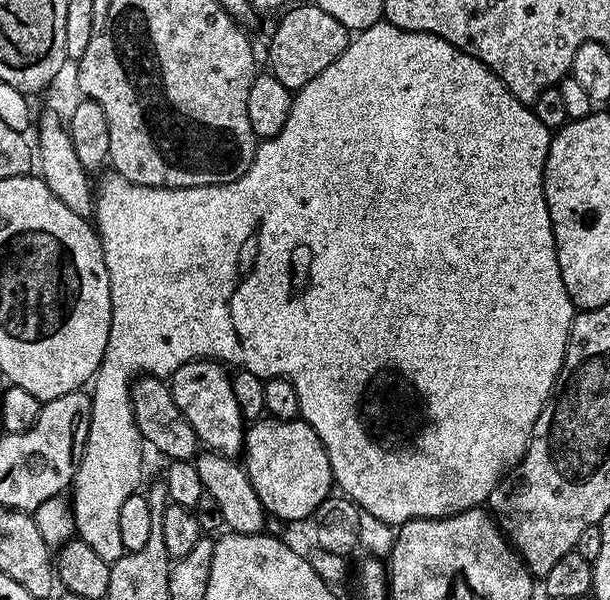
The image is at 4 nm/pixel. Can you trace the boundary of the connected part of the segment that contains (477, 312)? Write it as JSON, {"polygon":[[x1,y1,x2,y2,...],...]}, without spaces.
{"polygon":[[381,19,381,20,379,20,379,21,377,21,377,22,376,22,376,24,374,24,374,25,371,25,371,27,370,27,370,28,369,28,369,29,361,29,361,30,359,30,359,32,357,32,357,33,356,33,356,34,355,34,355,36,353,36,353,37,352,37,352,38,351,38,351,40,349,40,349,43,348,43,348,46,347,46,347,47,346,47,346,51,342,51,342,55,338,55,338,59,334,59,334,63,330,63,330,67,326,67,326,71,322,71,322,75,314,75,314,79,310,79,310,83,306,83,306,87,302,87,302,88,301,88,301,89,300,89,300,90,298,90,298,92,297,92,297,93,296,93,296,94,295,94,295,96,293,96,293,99,292,99,292,106,291,106,291,107,290,107,290,115,289,115,289,116,288,116,288,118,287,118,287,119,286,119,286,124,284,124,284,125,283,125,283,126,282,126,282,131,278,131,278,135,274,135,274,136,273,136,273,137,270,137,270,138,267,138,267,139,264,139,264,140,261,140,261,141,260,141,260,142,259,142,259,144,257,144,257,146,256,146,256,154,255,154,255,155,254,155,254,163,250,163,250,167,249,167,249,168,248,168,248,173,247,173,247,174,246,174,246,175,242,175,242,176,241,176,241,177,240,177,240,178,239,178,239,179,238,179,238,180,236,180,236,181,235,181,235,182,234,182,234,183,226,183,226,184,225,184,225,185,195,185,195,186,194,186,194,187,190,187,190,188,189,188,189,189,161,189,161,188,160,188,160,186,159,186,159,185,139,185,139,184,138,184,138,183,130,183,130,179,126,179,126,178,125,178,125,177,124,177,124,176,123,176,123,175,122,175,122,174,121,174,121,173,117,173,117,172,115,172,115,171,108,171,108,174,106,174,106,175,105,175,105,177,104,177,104,178,102,178,102,179,101,179,101,181,100,181,100,190,99,190,99,187,98,187,98,188,97,188,97,189,96,189,96,190,95,190,95,193,94,193,94,228,95,228,95,230,96,230,96,232,97,232,97,234,98,234,98,236,99,236,99,238,100,238,100,246,101,246,101,247,102,247,102,251,103,251,103,252,104,252,104,262,105,262,105,263,106,263,106,271,107,271,107,272,108,272,108,275,109,275,109,277,110,277,110,299,111,299,111,300,112,300,112,318,111,318,111,319,110,319,110,331,111,331,111,332,112,332,112,334,111,334,111,335,110,335,110,336,109,336,109,337,108,337,108,342,107,342,107,343,106,343,106,351,105,351,105,352,104,352,104,364,103,364,103,365,101,365,101,366,100,366,100,369,99,369,99,371,97,371,97,373,96,373,96,376,95,376,95,378,94,378,94,380,93,380,93,381,92,381,92,382,91,382,91,385,90,385,90,396,91,396,91,398,92,398,92,410,91,410,91,411,90,411,90,431,89,431,89,432,88,432,88,434,87,434,87,435,86,435,86,447,85,447,85,448,84,448,84,454,83,454,83,455,82,455,82,459,81,459,81,460,80,460,80,466,79,466,79,467,77,467,77,469,76,469,76,479,75,479,75,482,74,482,74,484,73,484,73,485,72,485,72,486,71,486,71,489,70,489,70,500,71,500,71,502,72,502,72,514,73,514,73,515,74,515,74,519,75,519,75,520,76,520,76,533,77,533,77,534,78,534,78,537,79,537,79,538,80,538,80,539,82,539,82,540,84,540,84,541,85,541,85,542,86,542,86,543,88,543,88,544,89,544,89,545,90,545,90,547,92,547,92,548,93,548,93,549,94,549,94,552,95,552,95,554,97,554,97,555,100,555,100,556,101,556,101,557,102,557,102,559,104,559,104,560,106,560,106,561,108,561,108,562,109,562,109,563,111,563,111,562,113,562,113,561,116,561,116,560,118,560,118,558,119,558,119,557,121,557,121,556,122,556,122,555,123,555,123,554,124,554,124,552,125,552,125,549,124,549,124,548,123,548,123,547,122,547,122,538,121,538,121,536,120,536,120,533,119,533,119,531,118,531,118,515,119,515,119,514,120,514,120,513,121,513,121,512,122,512,122,503,126,503,126,499,127,499,127,498,128,498,128,497,129,497,129,495,131,495,131,494,132,494,132,493,135,493,135,492,137,492,137,490,139,490,139,489,140,489,140,488,141,488,141,486,140,486,140,472,142,472,142,471,143,471,143,469,144,469,144,449,145,449,145,450,146,450,146,442,145,442,145,440,144,440,144,438,143,438,143,437,141,437,141,435,140,435,140,432,139,432,139,431,138,431,138,423,134,423,134,415,133,415,133,414,132,414,132,395,131,395,131,392,130,392,130,390,131,390,131,388,132,388,132,382,133,382,133,380,134,380,134,375,136,375,136,374,140,374,140,375,147,375,147,376,149,376,149,377,158,377,158,378,161,378,161,379,168,379,168,378,171,378,171,376,172,376,172,373,173,373,173,372,174,372,174,371,178,371,178,367,182,367,182,366,183,366,183,365,185,365,185,364,186,364,186,363,187,363,187,361,191,361,191,360,193,360,193,359,215,359,215,360,217,360,217,361,219,361,219,362,221,362,221,363,227,363,227,364,228,364,228,365,229,365,229,366,232,366,232,365,236,365,236,366,232,366,232,367,239,367,239,368,240,368,240,369,245,369,245,370,246,370,246,371,250,371,250,372,251,372,251,373,253,373,253,374,254,374,254,375,258,375,258,376,259,376,259,377,260,377,260,378,261,378,261,379,267,379,267,378,270,378,270,377,285,377,285,378,286,378,286,379,290,379,290,383,294,383,294,391,298,391,298,407,299,407,299,408,300,408,300,417,301,417,301,418,302,418,302,420,304,420,304,422,306,422,306,424,308,424,308,425,309,425,309,426,310,426,310,427,314,427,314,431,315,431,315,432,316,432,316,434,317,434,317,435,318,435,318,439,322,439,322,447,326,447,326,455,327,455,327,456,328,456,328,458,329,458,329,459,330,459,330,467,331,467,331,468,332,468,332,475,333,475,333,478,334,478,334,485,335,485,335,488,336,488,336,489,337,489,337,490,339,490,339,492,340,492,340,493,341,493,341,494,343,494,343,496,345,496,345,497,347,497,347,498,348,498,348,499,349,499,349,500,351,500,351,501,353,501,353,502,355,502,355,503,358,503,358,505,359,505,359,508,360,508,360,509,361,509,361,510,364,510,364,511,366,511,366,513,367,513,367,509,368,509,368,513,369,513,369,515,370,515,370,516,372,516,372,517,384,517,384,521,385,521,385,523,386,523,386,524,388,524,388,525,392,525,392,526,391,526,391,527,399,527,399,526,402,526,402,525,405,525,405,523,406,523,406,522,408,522,408,521,413,521,413,520,414,520,414,519,422,519,422,518,423,518,423,517,449,517,449,516,450,516,450,515,454,515,454,514,455,514,455,513,461,513,461,512,462,512,462,511,466,511,466,510,467,510,467,509,474,509,474,508,477,508,477,507,480,507,480,506,483,506,483,505,484,505,484,504,485,504,485,502,487,502,487,499,488,499,488,496,489,496,489,495,491,495,491,494,492,494,492,492,493,492,493,491,494,491,494,487,495,487,495,486,496,486,496,485,497,485,497,483,499,483,499,482,500,482,500,481,501,481,501,479,503,479,503,478,504,478,504,474,505,474,505,473,507,473,507,472,508,472,508,470,509,470,509,469,511,469,511,468,512,468,512,466,513,466,513,465,515,465,515,464,516,464,516,462,517,462,517,461,519,461,519,460,520,460,520,458,521,458,521,457,523,457,523,455,524,455,524,452,525,452,525,451,527,451,527,449,528,449,528,441,529,441,529,439,531,439,531,437,532,437,532,428,533,428,533,427,534,427,534,423,535,423,535,422,536,422,536,420,537,420,537,419,538,419,538,415,539,415,539,414,540,414,540,412,541,412,541,411,542,411,542,407,543,407,543,406,544,406,544,404,545,404,545,403,546,403,546,402,547,402,547,401,548,401,548,396,549,396,549,395,550,395,550,394,551,394,551,393,552,393,552,385,553,385,553,383,555,383,555,381,556,381,556,377,557,377,557,375,559,375,559,374,560,374,560,368,561,368,561,367,562,367,562,363,563,363,563,362,564,362,564,352,565,352,565,351,566,351,566,347,567,347,567,346,568,346,568,332,570,332,570,331,571,331,571,330,572,330,572,318,573,318,573,316,574,316,574,306,573,306,573,303,572,303,572,300,571,300,571,299,570,299,570,295,569,295,569,294,568,294,568,292,567,292,567,291,566,291,566,287,565,287,565,286,564,286,564,284,563,284,563,283,562,283,562,271,561,271,561,270,560,270,560,268,559,268,559,267,558,267,558,255,557,255,557,254,556,254,556,244,555,244,555,243,554,243,554,231,553,231,553,230,552,230,552,224,551,224,551,223,550,223,550,211,549,211,549,210,548,210,548,208,547,208,547,207,546,207,546,195,545,195,545,194,544,194,544,164,545,164,545,163,546,163,546,159,547,159,547,158,548,158,548,148,549,148,549,147,550,147,550,143,551,143,551,142,552,142,552,133,551,133,551,132,550,132,550,131,549,131,549,129,548,129,548,128,547,128,547,127,546,127,546,126,544,126,544,124,542,124,542,123,541,123,541,121,539,121,539,120,538,120,538,119,537,119,537,118,536,118,536,115,535,115,535,113,533,113,533,112,532,112,532,110,531,110,531,108,529,108,529,106,527,106,527,105,524,105,524,104,523,104,523,103,521,103,521,102,520,102,520,101,519,101,519,100,518,100,518,98,516,98,516,96,514,96,514,95,513,95,513,93,511,93,511,92,510,92,510,91,509,91,509,89,507,89,507,88,506,88,506,86,504,86,504,84,502,84,502,82,500,82,500,79,499,79,499,78,498,78,498,77,495,77,495,76,494,76,494,75,493,75,493,74,492,74,492,73,491,73,491,71,490,71,490,70,489,70,489,69,488,69,488,68,486,68,486,66,484,66,484,65,483,65,483,64,482,64,482,62,481,62,481,61,479,61,479,60,478,60,478,59,477,59,477,57,476,57,476,56,474,56,474,54,472,54,472,53,467,53,467,52,466,52,466,51,462,51,462,50,461,50,461,49,455,49,455,48,454,48,454,46,453,46,453,45,451,45,451,44,450,44,450,43,449,43,449,42,448,42,448,41,447,41,447,40,446,40,446,39,442,39,442,38,441,38,441,37,435,37,435,36,434,36,434,35,433,35,433,33,411,33,411,32,410,32,410,31,406,31,406,30,405,30,405,29,399,29,399,28,398,28,398,27,394,27,394,26,393,26,393,25,392,25,392,24,390,24,390,22,389,22,389,21,385,21,385,20,383,20,383,19]]}

